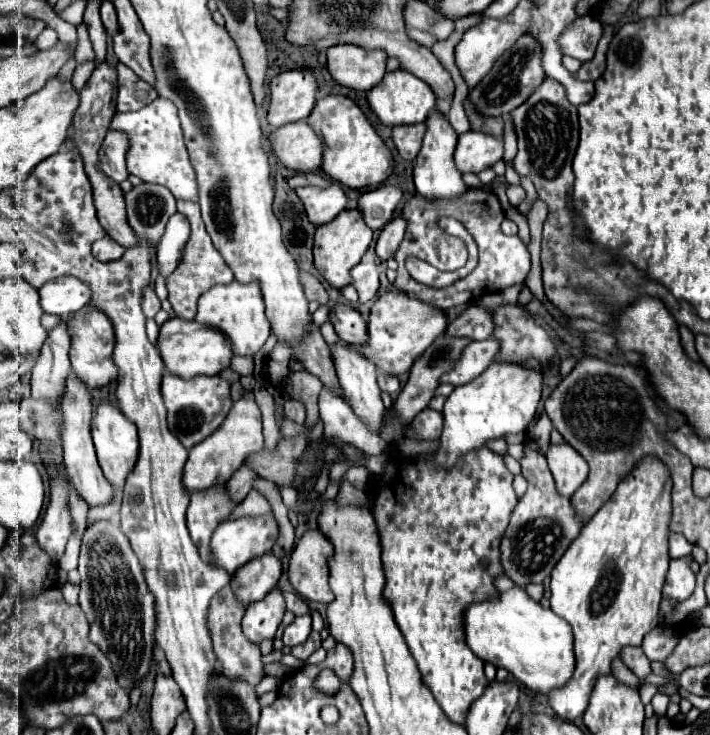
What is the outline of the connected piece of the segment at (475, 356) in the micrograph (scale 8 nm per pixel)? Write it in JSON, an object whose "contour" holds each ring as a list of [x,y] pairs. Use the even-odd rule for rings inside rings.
{"contour":[[[473,341],[463,349],[455,367],[441,377],[441,383],[451,383],[455,387],[471,383],[477,379],[497,357],[497,341]]]}

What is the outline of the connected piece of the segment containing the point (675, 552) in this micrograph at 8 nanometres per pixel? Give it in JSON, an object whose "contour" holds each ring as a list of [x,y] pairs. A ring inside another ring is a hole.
{"contour":[[[669,535],[669,557],[687,557],[691,553],[691,543],[681,535]]]}

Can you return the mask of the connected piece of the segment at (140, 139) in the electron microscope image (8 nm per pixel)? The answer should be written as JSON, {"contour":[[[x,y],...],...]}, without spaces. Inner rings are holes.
{"contour":[[[157,97],[151,105],[139,109],[139,111],[115,113],[109,129],[121,131],[127,135],[127,141],[129,141],[127,169],[131,175],[139,177],[145,183],[163,185],[175,197],[199,197],[197,177],[191,167],[187,149],[185,149],[183,131],[181,131],[179,117],[177,117],[177,107],[173,107],[171,101]]]}

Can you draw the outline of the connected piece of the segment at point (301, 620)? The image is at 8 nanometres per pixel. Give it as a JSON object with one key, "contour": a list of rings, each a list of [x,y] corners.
{"contour":[[[311,615],[295,617],[295,621],[283,631],[283,643],[289,647],[301,645],[309,637],[309,633],[311,633]]]}

